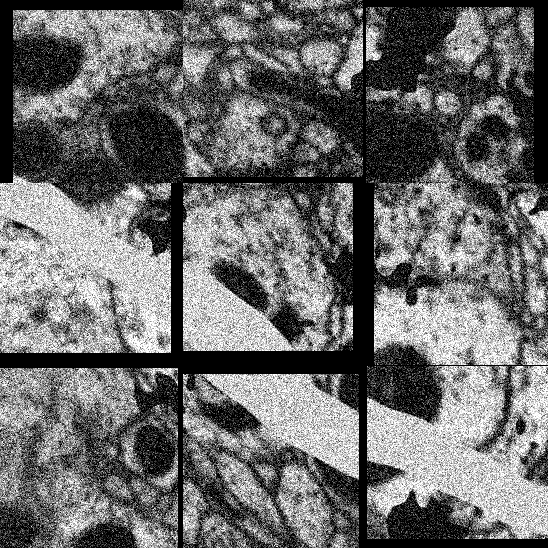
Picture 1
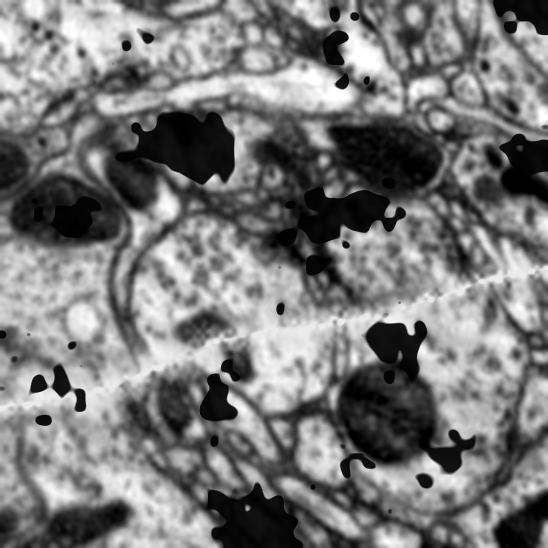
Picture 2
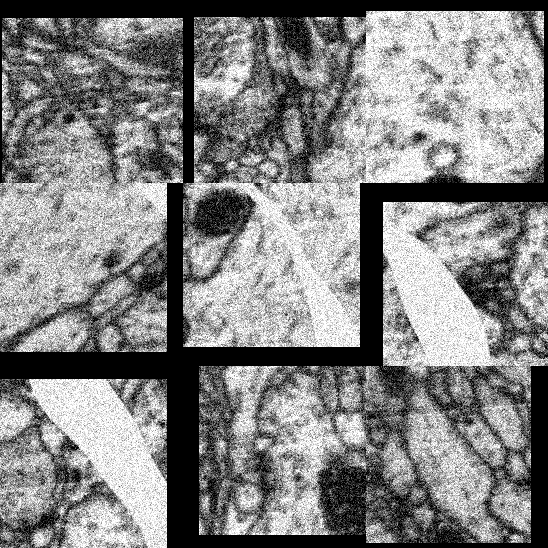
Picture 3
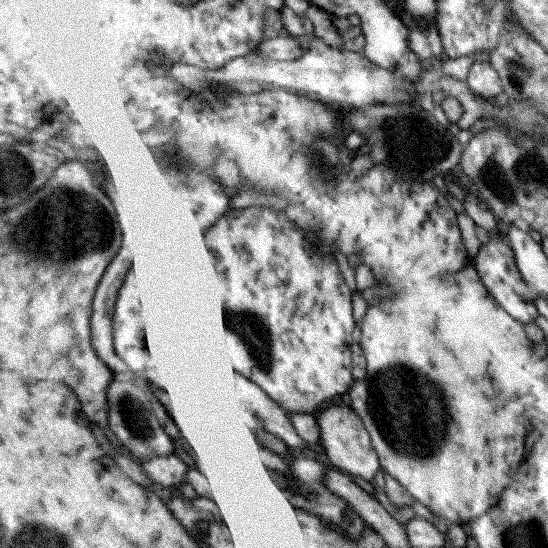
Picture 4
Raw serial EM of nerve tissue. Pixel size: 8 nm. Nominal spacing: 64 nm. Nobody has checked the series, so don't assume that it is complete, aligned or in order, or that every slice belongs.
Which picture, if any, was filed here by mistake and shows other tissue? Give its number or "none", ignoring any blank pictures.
3

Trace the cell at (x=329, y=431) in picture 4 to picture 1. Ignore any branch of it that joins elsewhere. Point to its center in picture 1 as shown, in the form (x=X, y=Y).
(x=302, y=503)

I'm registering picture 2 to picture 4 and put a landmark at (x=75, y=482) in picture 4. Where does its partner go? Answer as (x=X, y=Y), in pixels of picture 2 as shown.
(x=107, y=462)

